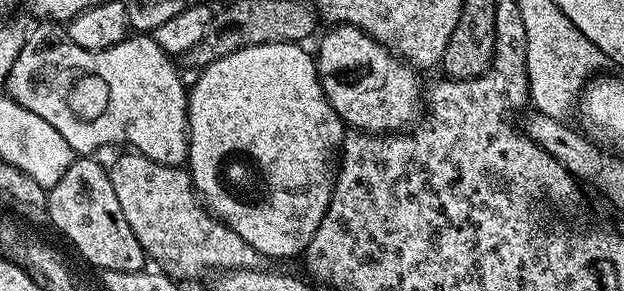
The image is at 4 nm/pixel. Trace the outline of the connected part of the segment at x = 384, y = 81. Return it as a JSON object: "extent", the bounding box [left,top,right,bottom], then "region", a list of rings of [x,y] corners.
{"extent":[316,25,422,134],"region":[[[335,25],[328,31],[330,32],[323,36],[318,50],[316,49],[316,67],[323,92],[345,125],[373,134],[392,134],[413,125],[422,112],[422,84],[420,88],[417,71],[356,27]]]}

